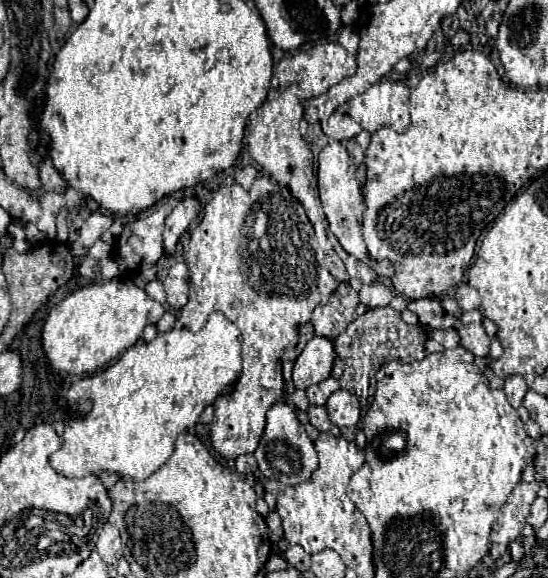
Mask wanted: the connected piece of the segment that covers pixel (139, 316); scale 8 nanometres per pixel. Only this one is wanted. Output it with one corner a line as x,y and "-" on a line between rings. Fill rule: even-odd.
120,276
111,278
107,282
93,282
71,292
65,300
51,308
43,325
43,350
53,364
53,368
69,372
69,374
87,374
95,372
95,368
103,368
111,360
115,360
123,350
127,350
131,344
135,344
143,328
147,324
157,324
157,320
163,314
163,306
155,300
151,300
143,288
135,286
131,280

